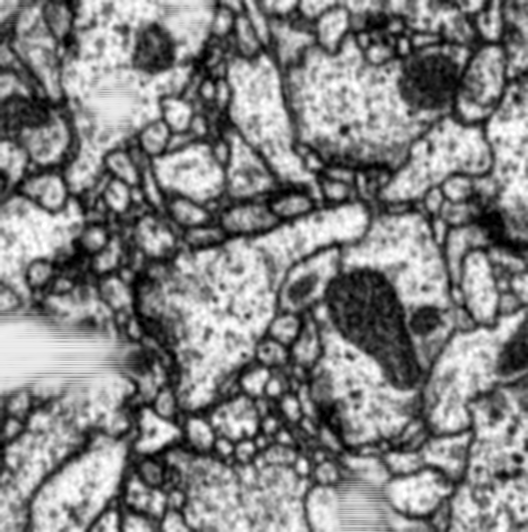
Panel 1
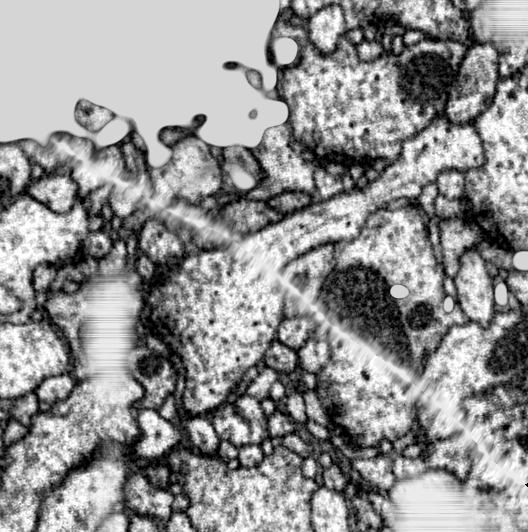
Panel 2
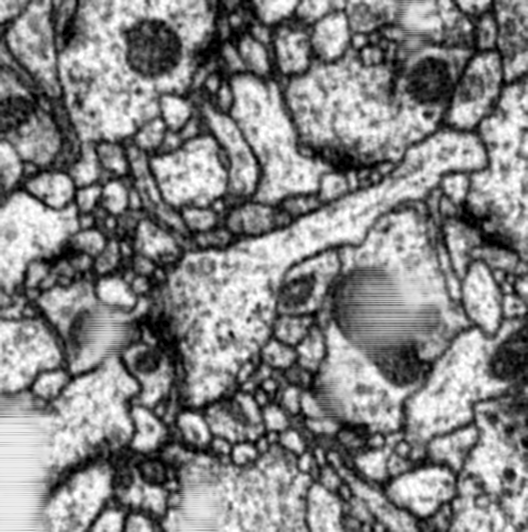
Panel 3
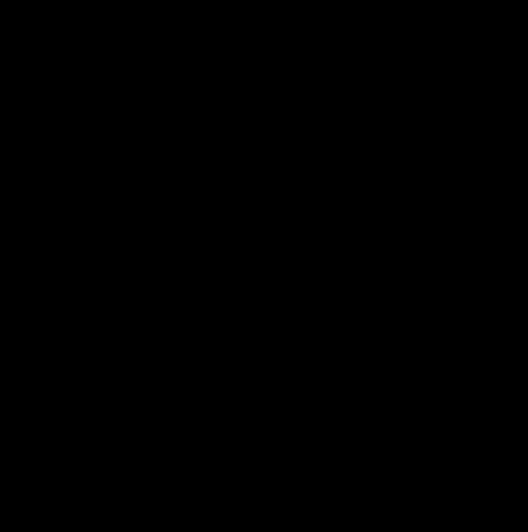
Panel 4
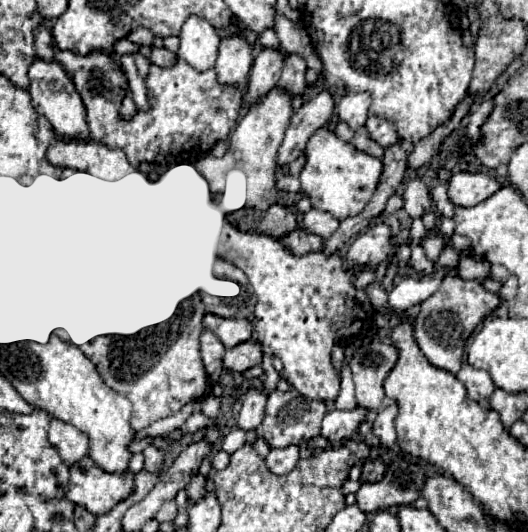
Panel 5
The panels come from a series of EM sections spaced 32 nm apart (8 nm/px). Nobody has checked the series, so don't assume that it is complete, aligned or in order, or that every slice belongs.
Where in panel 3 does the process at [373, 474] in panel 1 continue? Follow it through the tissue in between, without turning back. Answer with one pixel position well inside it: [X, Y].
[373, 465]

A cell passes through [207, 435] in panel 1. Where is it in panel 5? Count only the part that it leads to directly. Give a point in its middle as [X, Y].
[336, 425]

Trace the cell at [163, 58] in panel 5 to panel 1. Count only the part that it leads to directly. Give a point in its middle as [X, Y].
[378, 54]

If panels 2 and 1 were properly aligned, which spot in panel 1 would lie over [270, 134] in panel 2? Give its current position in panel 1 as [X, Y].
[276, 138]

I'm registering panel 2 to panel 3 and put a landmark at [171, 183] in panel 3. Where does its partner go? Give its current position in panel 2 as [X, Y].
[165, 180]

